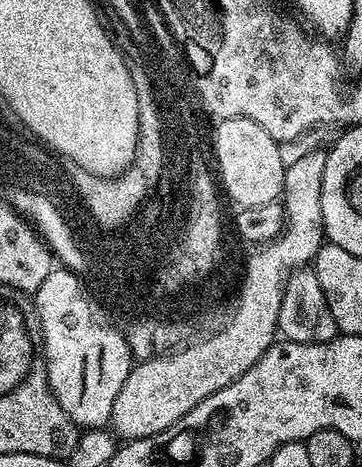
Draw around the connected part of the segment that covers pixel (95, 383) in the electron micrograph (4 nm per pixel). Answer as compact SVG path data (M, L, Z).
M51 267L49 274L45 274L41 281L41 286L37 286L33 300L35 316L39 319L39 332L43 335L41 355L47 366L48 388L57 398L61 410L65 410L65 414L80 429L103 428L110 421L113 402L117 402L117 394L121 394L121 386L125 386L125 378L129 378L133 367L133 357L126 338L109 315L108 309L88 291L84 281L67 267Z

